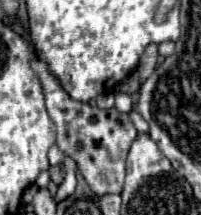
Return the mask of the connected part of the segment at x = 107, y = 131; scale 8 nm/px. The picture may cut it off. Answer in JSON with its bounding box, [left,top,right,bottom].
[32,54,136,196]

